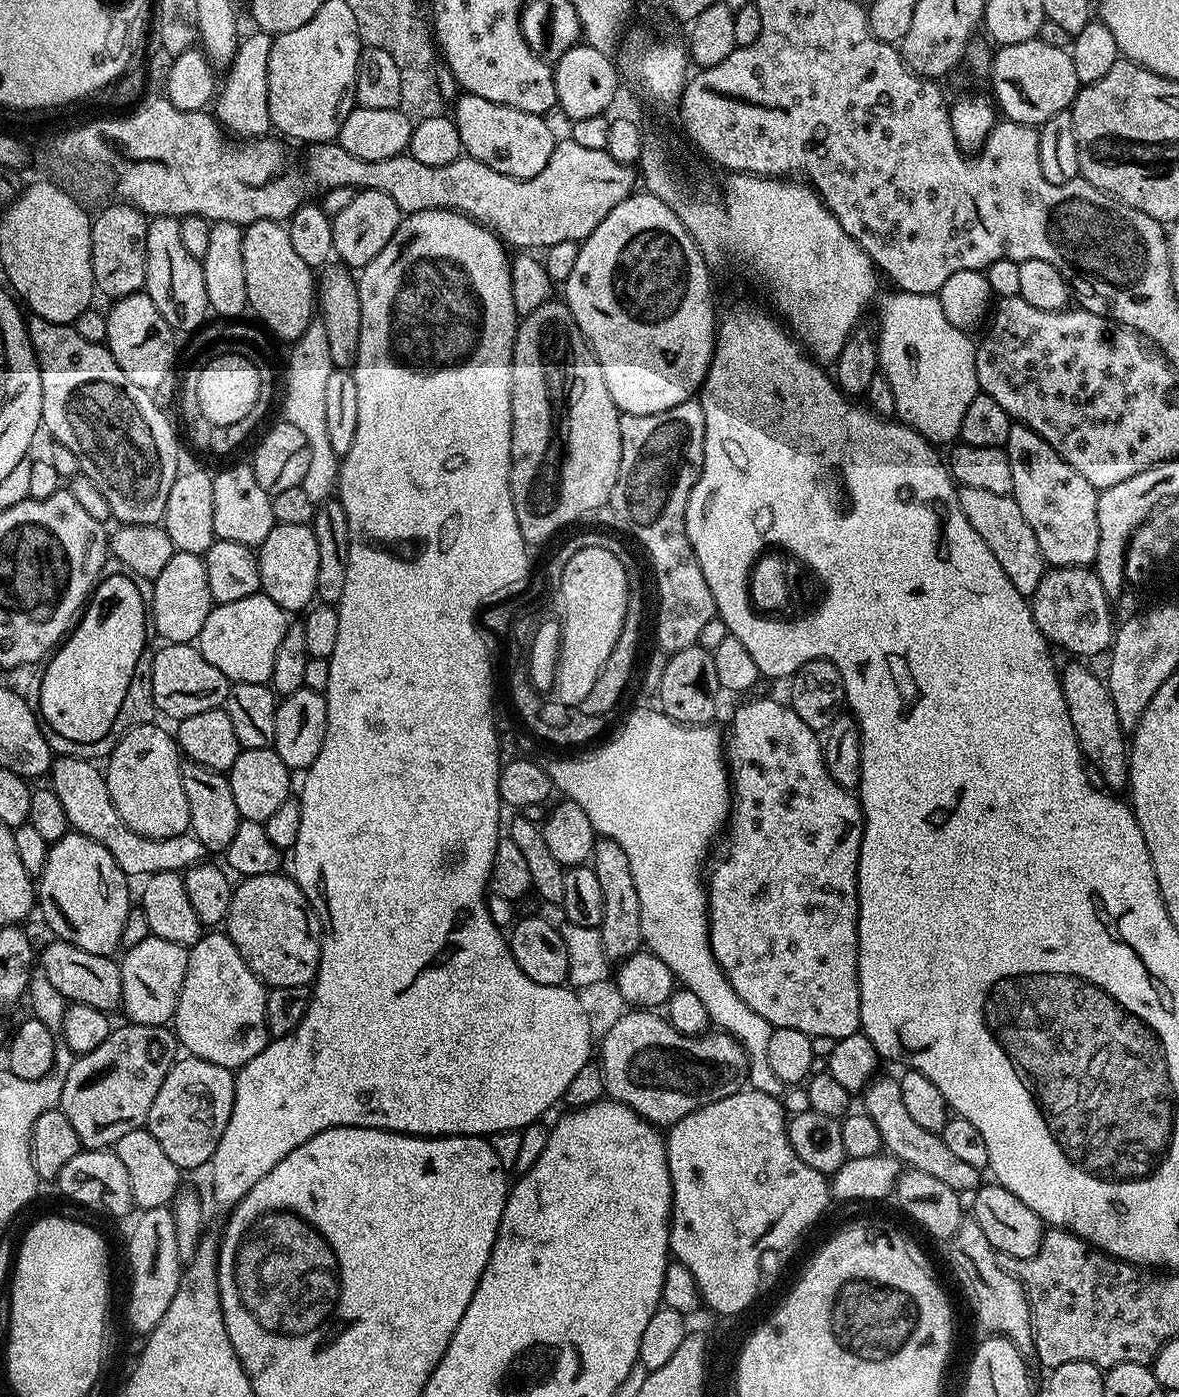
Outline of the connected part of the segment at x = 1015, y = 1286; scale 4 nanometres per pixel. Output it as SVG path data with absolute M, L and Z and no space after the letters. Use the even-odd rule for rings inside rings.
M971 1218L961 1219L947 1248L952 1272L956 1275L977 1322L985 1328L985 1333L1005 1336L1023 1356L1031 1357L1036 1346L1036 1333L1032 1331L1032 1310L1028 1296L1024 1293L1024 1285L1009 1269L1008 1273L999 1264L1001 1261L996 1248L990 1246L982 1226L978 1226L978 1222Z

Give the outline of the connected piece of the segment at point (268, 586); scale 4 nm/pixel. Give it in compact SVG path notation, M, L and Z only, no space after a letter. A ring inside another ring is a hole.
M273 524L270 534L258 545L260 587L289 614L303 613L313 603L318 582L318 542L311 527Z

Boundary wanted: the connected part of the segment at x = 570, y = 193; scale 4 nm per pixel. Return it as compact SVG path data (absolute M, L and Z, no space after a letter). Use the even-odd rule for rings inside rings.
M571 138L561 139L550 154L550 162L542 166L539 174L529 180L519 180L513 176L502 174L472 156L461 155L460 159L450 162L446 166L422 166L413 156L401 154L394 158L382 160L363 160L354 158L339 143L329 142L317 144L305 162L304 168L308 171L308 180L319 190L329 188L354 188L363 190L382 190L382 194L390 194L394 202L400 207L401 213L421 212L422 210L450 210L469 216L477 224L496 233L505 245L516 250L547 250L553 248L558 242L575 240L583 242L587 236L622 202L626 197L633 195L638 184L638 172L635 167L620 164L606 150L586 150L586 146L578 146Z

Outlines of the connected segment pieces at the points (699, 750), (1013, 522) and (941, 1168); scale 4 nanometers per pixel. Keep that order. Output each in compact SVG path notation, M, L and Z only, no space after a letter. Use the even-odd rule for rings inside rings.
M659 707L652 708L636 708L628 716L628 721L613 734L612 740L605 739L597 752L588 752L592 750L584 750L581 756L564 756L561 760L547 761L546 767L548 777L552 780L552 787L565 800L572 800L578 806L582 806L582 810L586 810L586 818L590 818L590 822L594 826L597 837L607 838L614 841L618 846L622 846L622 850L626 850L626 858L630 858L630 874L634 878L634 886L638 890L638 902L640 903L640 917L642 918L642 934L644 935L643 947L649 952L653 952L658 958L662 958L662 962L666 962L666 966L670 966L672 975L683 987L694 992L699 997L699 1001L706 1006L706 1014L709 1021L719 1031L727 1032L729 1036L741 1042L747 1041L747 1036L761 1036L767 1038L773 1031L772 1024L766 1022L766 1018L762 1018L762 1014L758 1014L754 1010L750 1010L750 1006L746 1006L746 1002L742 1002L742 998L738 998L738 994L734 994L734 986L730 986L730 982L726 978L726 974L718 966L718 962L712 953L712 938L708 927L708 893L706 891L705 881L700 881L700 871L704 868L704 859L708 856L708 847L712 844L712 839L716 835L721 835L722 829L727 825L729 815L732 811L732 786L730 783L730 769L726 763L726 740L716 726L693 726L690 724L679 724L676 720L670 719L660 711Z
M961 487L960 508L966 514L970 526L982 534L982 542L990 546L994 558L998 558L998 566L1006 570L1006 578L1014 582L1014 590L1018 590L1026 598L1031 598L1038 590L1038 582L1042 582L1046 571L1046 561L1040 554L1038 538L1034 538L1034 530L1030 530L1030 522L1022 518L1022 510L1018 510L1018 502L1010 496L990 494L987 490L974 490Z
M895 1075L893 1077L882 1076L873 1079L872 1083L864 1089L862 1112L868 1115L870 1121L874 1122L878 1128L878 1133L881 1134L883 1151L913 1172L931 1174L933 1178L938 1178L938 1182L946 1182L946 1186L950 1186L950 1190L961 1194L975 1193L976 1189L981 1187L982 1184L982 1179L980 1180L981 1169L969 1166L967 1162L958 1159L946 1147L946 1142L942 1142L939 1134L922 1130L922 1126L918 1126L918 1122L914 1122L912 1115L906 1111L906 1106L902 1102L899 1079Z

